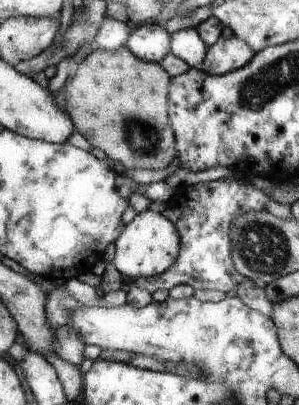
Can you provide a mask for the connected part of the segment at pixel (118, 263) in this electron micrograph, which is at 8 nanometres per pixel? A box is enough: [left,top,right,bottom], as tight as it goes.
[112,210,181,278]

